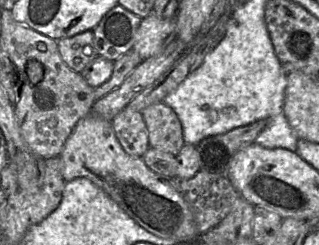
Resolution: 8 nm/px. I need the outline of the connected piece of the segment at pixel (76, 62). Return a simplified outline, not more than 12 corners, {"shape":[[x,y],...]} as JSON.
{"shape":[[92,30],[57,41],[63,62],[80,73],[98,57]]}

